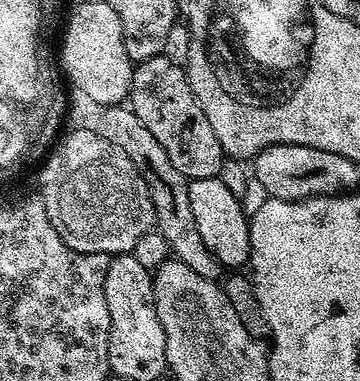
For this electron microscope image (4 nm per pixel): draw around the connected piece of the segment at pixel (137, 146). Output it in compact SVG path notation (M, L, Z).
M106 106L101 109L98 116L96 131L112 146L124 150L128 158L136 166L141 174L142 180L146 183L146 190L150 194L150 200L154 204L154 223L157 232L168 242L170 256L175 260L184 262L191 270L196 270L204 278L217 281L219 279L220 265L215 256L204 246L200 234L196 230L196 218L192 218L192 202L188 202L188 181L176 166L172 166L172 158L164 154L164 146L152 138L150 131L136 118L136 114L129 106Z

